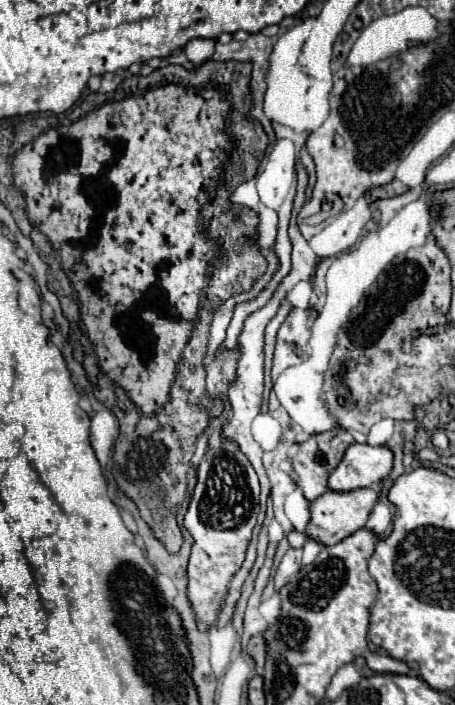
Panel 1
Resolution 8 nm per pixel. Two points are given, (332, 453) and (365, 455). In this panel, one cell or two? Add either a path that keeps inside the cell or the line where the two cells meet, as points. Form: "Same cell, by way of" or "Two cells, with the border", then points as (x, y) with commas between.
Two cells, with the border (328, 489), (327, 482), (331, 472), (341, 463), (347, 448), (356, 441)

